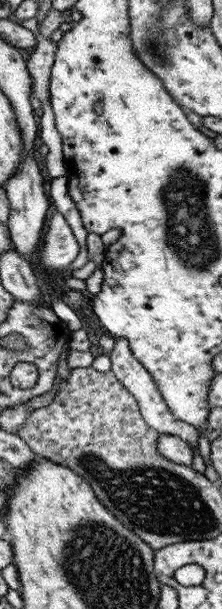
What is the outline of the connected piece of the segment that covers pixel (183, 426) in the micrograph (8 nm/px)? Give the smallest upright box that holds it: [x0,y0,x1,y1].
[108,338,197,451]

